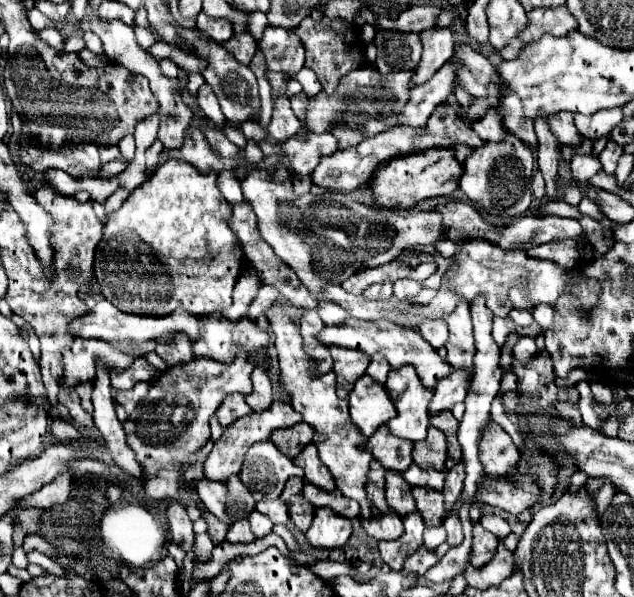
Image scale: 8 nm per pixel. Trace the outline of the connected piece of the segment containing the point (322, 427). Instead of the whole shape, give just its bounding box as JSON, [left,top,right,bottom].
[265,305,373,521]

